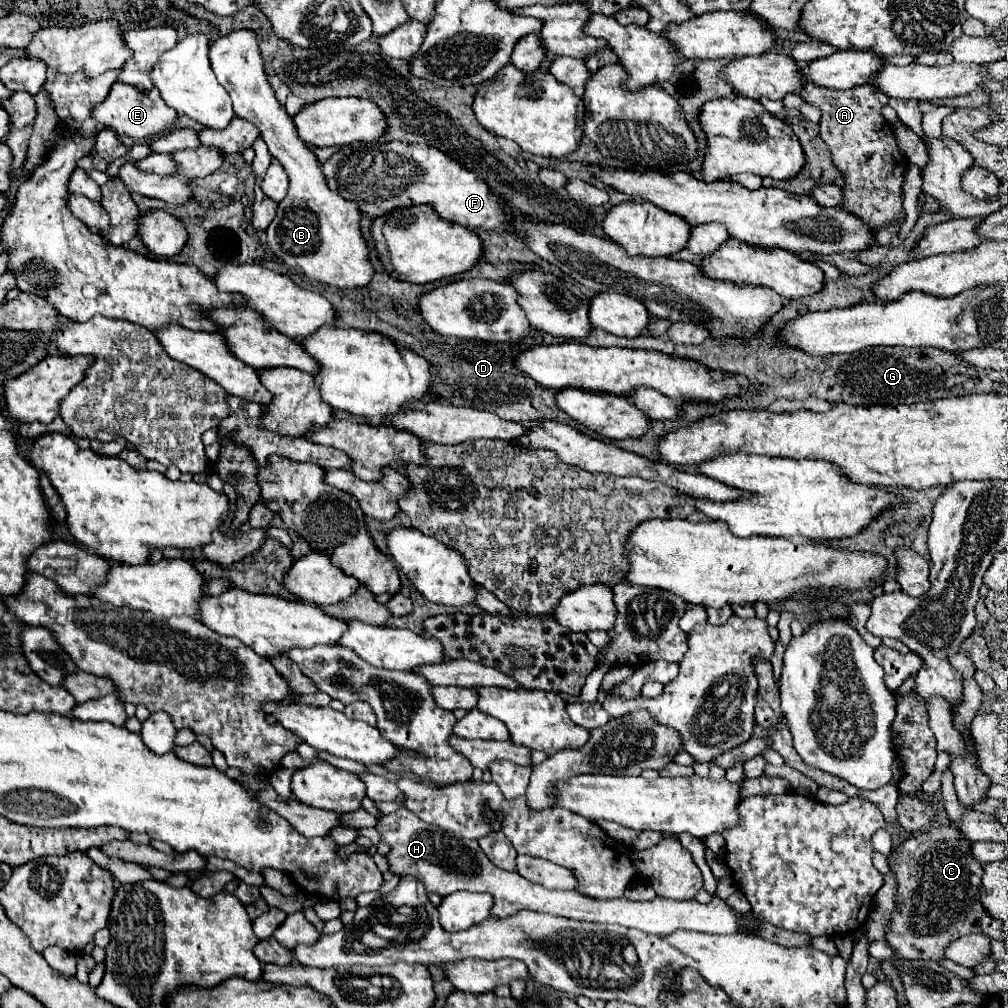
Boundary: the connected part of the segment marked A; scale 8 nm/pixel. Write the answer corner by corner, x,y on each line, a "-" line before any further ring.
808,82
800,96
822,110
820,136
832,152
834,164
846,176
844,186
844,208
862,218
872,230
878,230
886,222
892,222
898,216
904,216
902,208
902,182
908,168
908,160
900,152
894,128
882,116
882,108
888,104
888,96
876,90
872,84
832,90

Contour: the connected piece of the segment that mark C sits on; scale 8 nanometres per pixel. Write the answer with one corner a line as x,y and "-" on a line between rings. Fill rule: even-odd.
942,824
928,832
908,838
896,848
896,854
888,858
888,862
892,862
890,866
898,882
896,908
890,914
890,924
884,936
884,940
894,950
894,956
890,958
890,964
894,968
898,968
902,960
936,960
938,962
944,958
944,950
948,948
948,944
960,938
962,934
972,934
980,930
980,934
988,934
992,938
1004,938
1004,922
998,918
992,918
980,902
984,870
982,870
982,864
972,856
970,848
972,848
972,842
960,836
960,830
956,826

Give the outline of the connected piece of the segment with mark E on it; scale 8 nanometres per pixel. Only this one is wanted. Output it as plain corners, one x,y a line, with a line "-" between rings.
116,82
108,94
108,98
100,104
100,106
94,106
92,110
92,116
98,120
98,124
118,132
120,136
126,134
126,136
132,136
132,138
150,138
150,136
156,136
156,134
164,134
172,128
172,124
176,122
178,114
176,110
170,110
170,106
164,106
164,100
160,98
160,92
156,88
152,90
146,90
146,92
140,92
136,86
128,86
124,82

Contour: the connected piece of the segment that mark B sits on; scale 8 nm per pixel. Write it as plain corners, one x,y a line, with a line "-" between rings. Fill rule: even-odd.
234,30
220,36
210,46
210,62
218,82
228,90
236,116
248,118
260,128
262,140
268,144
270,154
284,166
290,188
286,198
278,204
276,218
266,230
268,246
288,266
300,268
308,278
336,286
336,288
362,288
374,278
374,266
368,258
368,244
360,230
360,210
356,202
332,192
326,184
322,164
314,152
300,140
292,116
276,100
268,82
262,52
252,30

